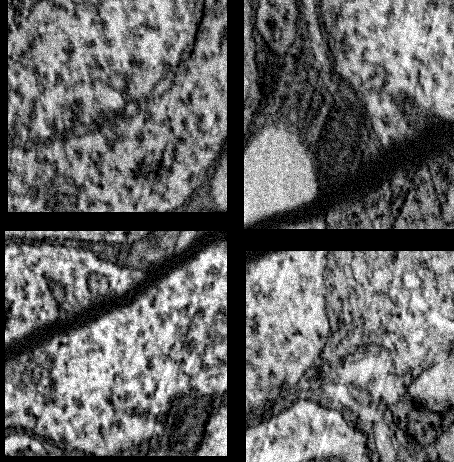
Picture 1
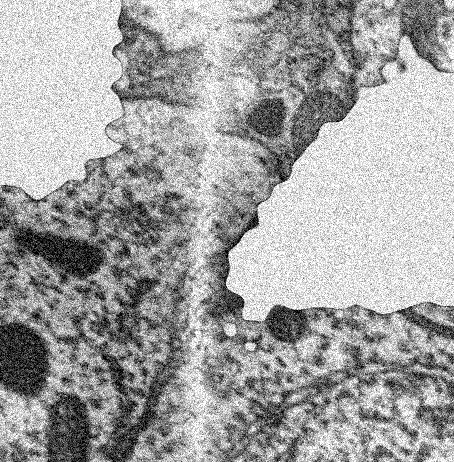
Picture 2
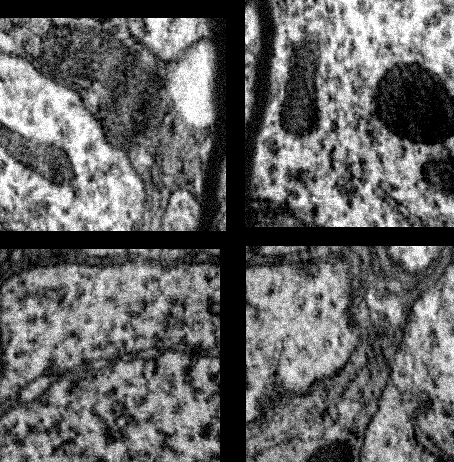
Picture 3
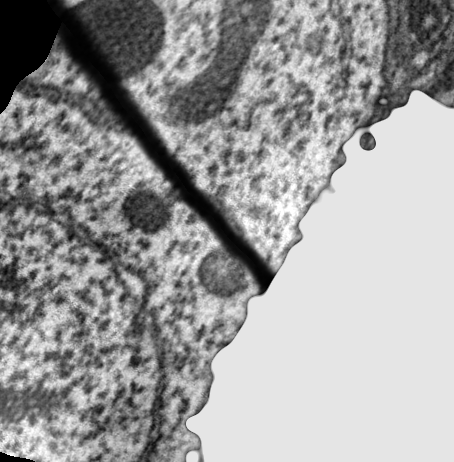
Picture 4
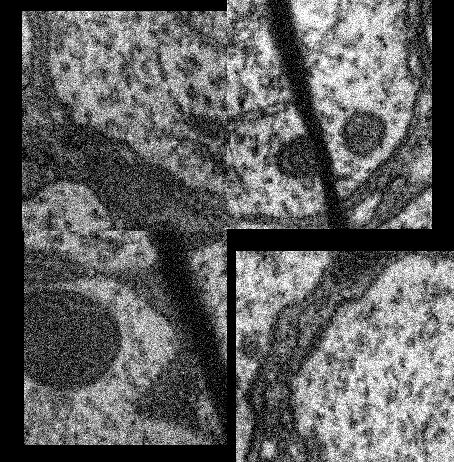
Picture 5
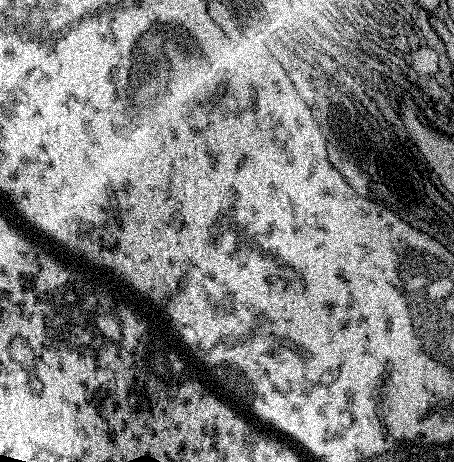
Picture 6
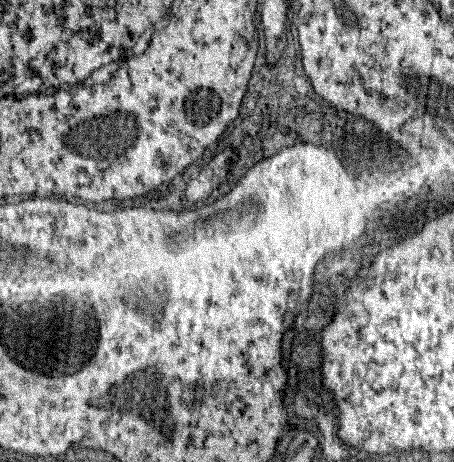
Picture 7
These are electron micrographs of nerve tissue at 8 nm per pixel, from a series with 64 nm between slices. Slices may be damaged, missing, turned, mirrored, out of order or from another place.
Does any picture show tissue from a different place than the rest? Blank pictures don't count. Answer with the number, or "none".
6

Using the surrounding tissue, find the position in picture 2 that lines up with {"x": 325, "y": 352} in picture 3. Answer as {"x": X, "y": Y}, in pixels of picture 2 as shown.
{"x": 182, "y": 40}

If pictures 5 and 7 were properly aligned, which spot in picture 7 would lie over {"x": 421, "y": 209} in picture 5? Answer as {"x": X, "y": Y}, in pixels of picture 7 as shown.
{"x": 257, "y": 187}

